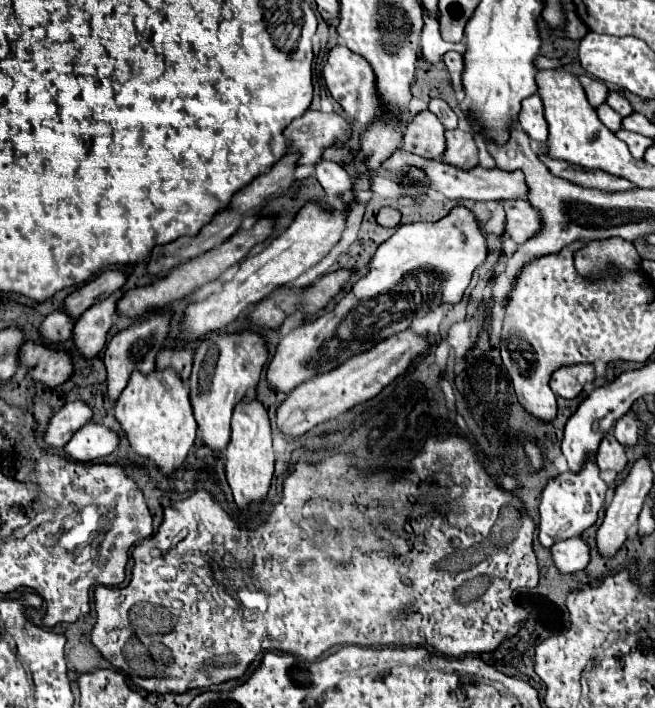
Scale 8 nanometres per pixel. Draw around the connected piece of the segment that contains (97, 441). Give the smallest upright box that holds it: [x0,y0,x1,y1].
[63,423,119,463]

